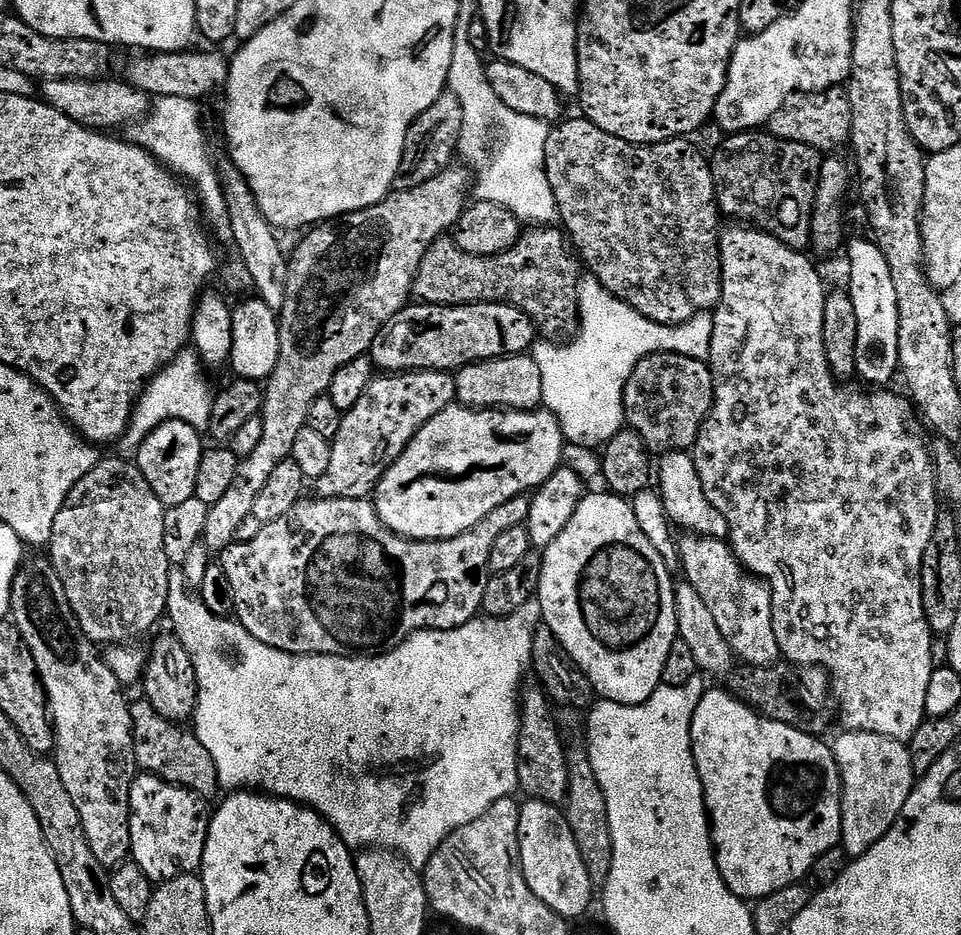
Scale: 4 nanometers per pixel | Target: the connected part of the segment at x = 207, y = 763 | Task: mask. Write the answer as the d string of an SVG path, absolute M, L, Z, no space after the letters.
M146 698L131 705L132 710L132 751L134 764L141 773L149 776L160 776L166 782L176 784L179 788L189 788L201 798L209 798L220 788L218 770L214 766L214 758L210 758L210 750L202 746L195 731L179 724L171 724Z

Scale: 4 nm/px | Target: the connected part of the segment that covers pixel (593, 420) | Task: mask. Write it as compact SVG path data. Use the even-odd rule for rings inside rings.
M581 279L576 290L580 337L569 348L541 339L535 345L534 359L538 362L538 370L542 370L543 407L558 418L560 427L564 429L565 441L571 447L573 444L576 448L600 450L625 427L624 387L630 374L638 366L638 362L646 359L653 352L681 351L685 347L683 345L685 329L680 326L658 324L646 318L629 304L607 292L596 279L587 279Z

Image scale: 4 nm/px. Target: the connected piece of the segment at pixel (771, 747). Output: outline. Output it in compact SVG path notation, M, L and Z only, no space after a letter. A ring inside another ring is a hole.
M728 690L705 691L694 710L692 753L704 787L716 865L726 886L745 902L758 902L791 884L801 883L820 856L841 843L844 793L840 768L831 747L822 741L768 719Z

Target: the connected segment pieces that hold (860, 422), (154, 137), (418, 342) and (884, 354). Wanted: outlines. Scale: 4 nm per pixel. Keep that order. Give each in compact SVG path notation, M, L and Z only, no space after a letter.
M740 226L744 228L732 228L723 233L720 238L720 274L722 277L722 299L715 309L712 320L712 345L708 348L706 363L712 370L712 411L709 412L707 420L700 427L700 433L695 444L690 449L690 455L697 466L698 478L702 482L702 490L705 491L709 502L725 516L730 533L730 547L735 552L740 563L752 573L753 576L760 577L767 583L768 589L772 591L772 621L774 622L774 638L778 638L780 655L786 661L789 660L797 666L820 665L831 675L831 683L834 685L834 692L840 695L840 720L844 723L843 727L851 732L874 732L889 736L895 740L911 741L913 734L918 730L918 726L926 719L926 690L930 687L930 674L934 667L932 661L932 640L934 633L924 620L924 607L922 606L922 582L920 581L920 570L924 565L924 555L926 546L936 529L938 511L936 512L936 500L938 501L938 489L936 487L936 474L932 471L930 452L914 433L908 429L908 424L904 421L904 404L895 396L892 390L876 390L873 396L867 396L864 392L855 392L852 386L841 386L832 374L832 368L828 365L826 350L824 349L824 339L822 338L822 314L824 313L824 297L826 287L824 280L820 277L820 272L804 257L803 251L786 246L778 237L772 233L763 231L755 226Z
M177 94L161 96L155 101L148 119L135 129L137 132L134 136L135 143L141 148L151 152L161 164L193 185L202 180L220 180L217 161L208 157L208 132L204 129L203 118L200 117L200 107L191 97L180 98Z
M423 302L409 303L401 312L396 312L386 326L372 340L370 349L370 359L377 369L383 370L388 374L403 374L405 372L414 372L417 370L459 370L466 364L472 364L475 360L493 360L499 356L518 356L527 353L529 349L537 343L538 335L537 325L532 323L527 314L521 308L516 308L512 304L425 304Z
M856 240L853 244L851 241L846 248L848 260L852 263L852 281L846 288L854 302L854 315L858 318L856 376L868 384L876 384L872 386L888 386L895 376L897 379L900 367L898 293L894 290L894 278L890 278L893 265L884 257L885 249L869 240Z

